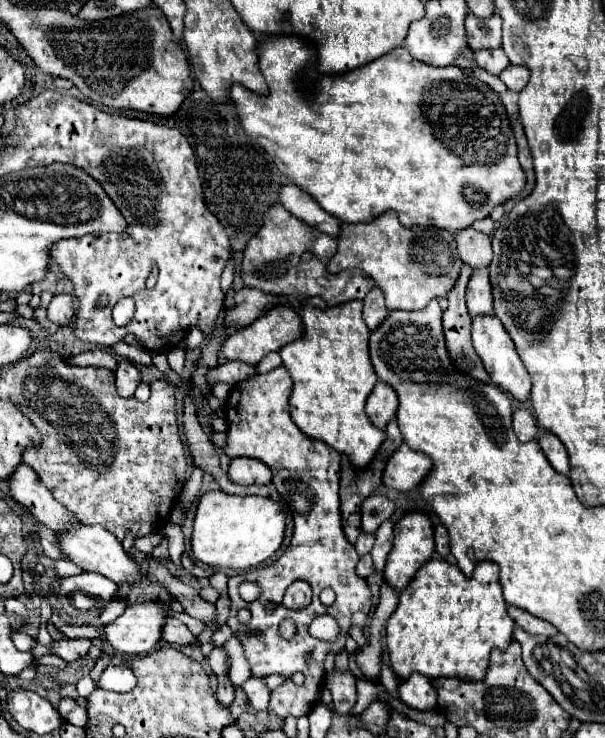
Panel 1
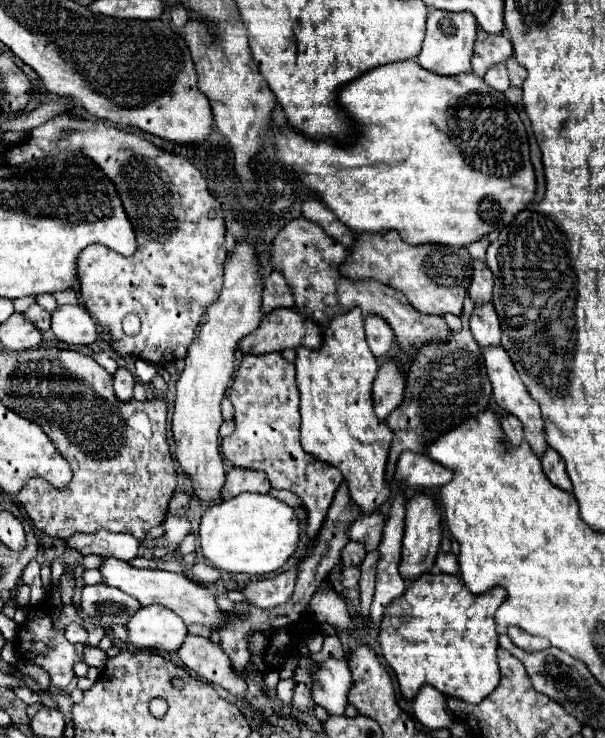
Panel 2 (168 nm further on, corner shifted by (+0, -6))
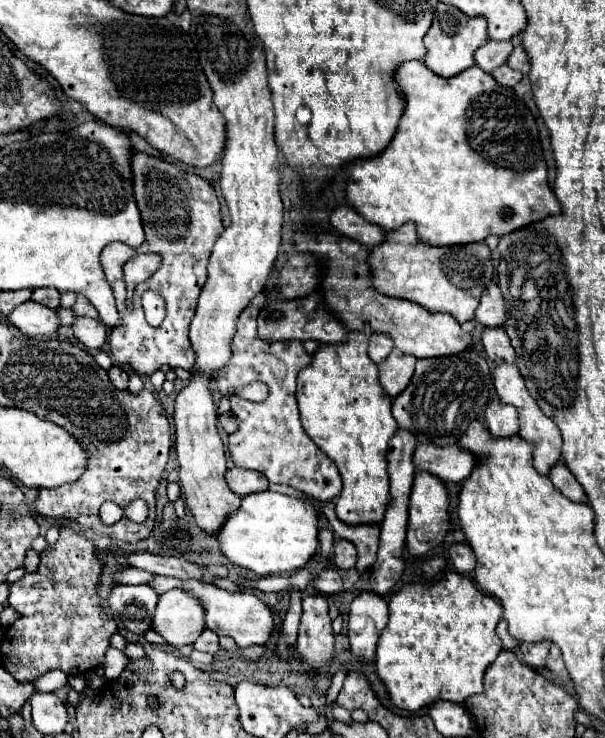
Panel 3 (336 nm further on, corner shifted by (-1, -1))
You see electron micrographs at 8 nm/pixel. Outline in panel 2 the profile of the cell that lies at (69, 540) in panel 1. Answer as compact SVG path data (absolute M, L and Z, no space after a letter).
M114 557L102 559L102 561L104 561L104 565L102 565L100 573L102 573L106 585L122 589L124 593L136 597L142 605L152 605L152 603L166 605L172 611L176 611L184 619L184 623L188 623L188 625L204 625L204 627L208 627L212 631L224 627L226 615L218 607L216 595L214 595L214 591L210 587L206 587L202 583L196 583L196 581L188 579L186 575L178 575L178 573L134 569L130 563L124 563L124 561L114 559Z

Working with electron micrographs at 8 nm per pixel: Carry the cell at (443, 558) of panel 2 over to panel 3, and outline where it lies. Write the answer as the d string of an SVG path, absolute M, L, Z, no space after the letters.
M451 544L449 546L449 562L451 566L461 572L461 574L469 574L473 570L473 552L469 550L469 544Z

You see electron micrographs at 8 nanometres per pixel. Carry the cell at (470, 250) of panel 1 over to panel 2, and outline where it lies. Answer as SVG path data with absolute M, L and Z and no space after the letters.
M474 261L474 277L472 277L472 285L468 289L472 303L484 305L492 301L492 287L494 287L494 279L492 279L492 271L488 269L486 263Z

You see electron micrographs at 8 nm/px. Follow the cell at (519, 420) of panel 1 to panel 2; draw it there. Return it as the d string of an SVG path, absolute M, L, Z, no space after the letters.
M504 415L500 419L500 425L502 425L502 431L506 433L506 437L512 445L522 443L522 423L514 415Z

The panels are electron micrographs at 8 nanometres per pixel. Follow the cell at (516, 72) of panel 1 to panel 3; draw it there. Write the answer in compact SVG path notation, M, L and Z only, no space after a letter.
M517 44L515 50L511 52L511 56L509 56L509 60L507 60L507 66L513 68L513 70L519 70L521 74L529 74L531 64L529 64L529 58L527 58L525 50L521 50L521 44Z

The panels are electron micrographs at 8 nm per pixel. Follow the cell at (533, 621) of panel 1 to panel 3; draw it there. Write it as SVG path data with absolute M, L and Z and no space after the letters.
M541 640L541 642L521 642L519 648L523 652L523 660L529 666L543 668L545 666L545 658L549 654L549 646L551 646L549 640Z

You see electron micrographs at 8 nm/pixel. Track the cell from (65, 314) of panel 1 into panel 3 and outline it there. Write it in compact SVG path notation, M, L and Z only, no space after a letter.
M77 316L71 328L75 338L87 348L101 348L107 340L107 326L89 316Z

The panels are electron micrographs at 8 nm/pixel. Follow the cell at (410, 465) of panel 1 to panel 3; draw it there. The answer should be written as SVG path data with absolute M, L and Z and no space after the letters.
M421 446L413 454L417 470L429 472L445 482L463 482L473 470L473 456L459 446Z

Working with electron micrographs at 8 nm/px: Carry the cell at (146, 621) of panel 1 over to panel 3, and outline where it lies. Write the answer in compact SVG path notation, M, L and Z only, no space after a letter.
M169 590L159 596L151 620L151 630L163 636L173 650L193 644L197 636L203 632L203 628L203 610L201 606L197 606L197 600L189 598L189 594Z

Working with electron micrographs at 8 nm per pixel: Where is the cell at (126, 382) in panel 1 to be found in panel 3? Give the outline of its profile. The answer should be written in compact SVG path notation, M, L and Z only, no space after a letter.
M113 366L113 368L109 370L109 378L111 378L111 382L113 382L113 386L115 386L117 390L127 390L127 384L129 384L129 374L127 374L123 368Z

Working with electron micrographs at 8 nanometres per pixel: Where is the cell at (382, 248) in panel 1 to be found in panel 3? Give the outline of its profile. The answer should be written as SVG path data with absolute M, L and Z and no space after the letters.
M403 224L385 234L385 240L369 250L369 270L373 288L393 298L405 298L429 312L447 312L457 322L473 320L477 298L493 278L489 248L483 242L457 246L431 246L417 238L413 224Z

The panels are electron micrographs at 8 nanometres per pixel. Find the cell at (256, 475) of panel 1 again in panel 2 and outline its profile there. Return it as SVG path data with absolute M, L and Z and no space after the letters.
M230 469L226 473L226 485L222 489L222 497L230 499L236 497L244 491L250 493L268 493L270 491L270 481L262 471L252 471L252 469Z

